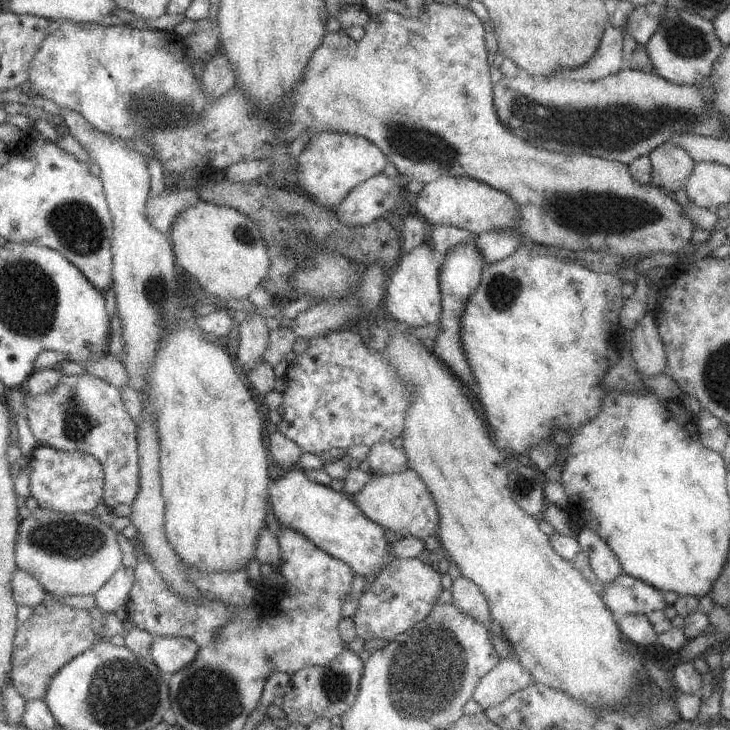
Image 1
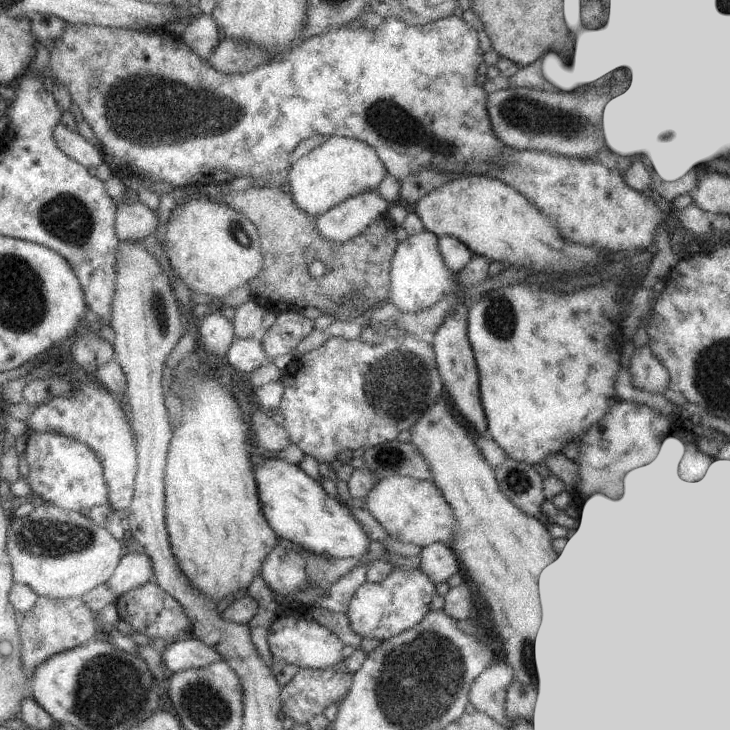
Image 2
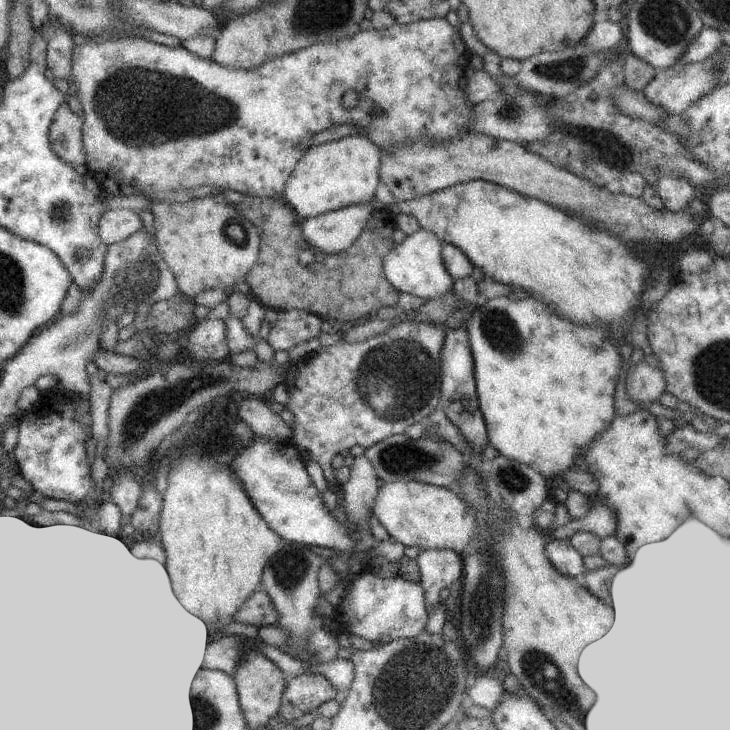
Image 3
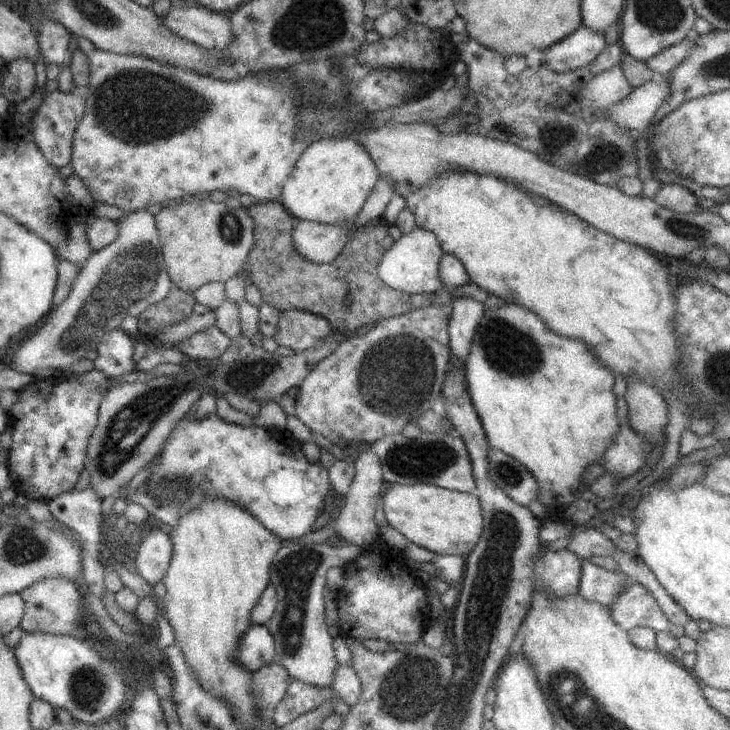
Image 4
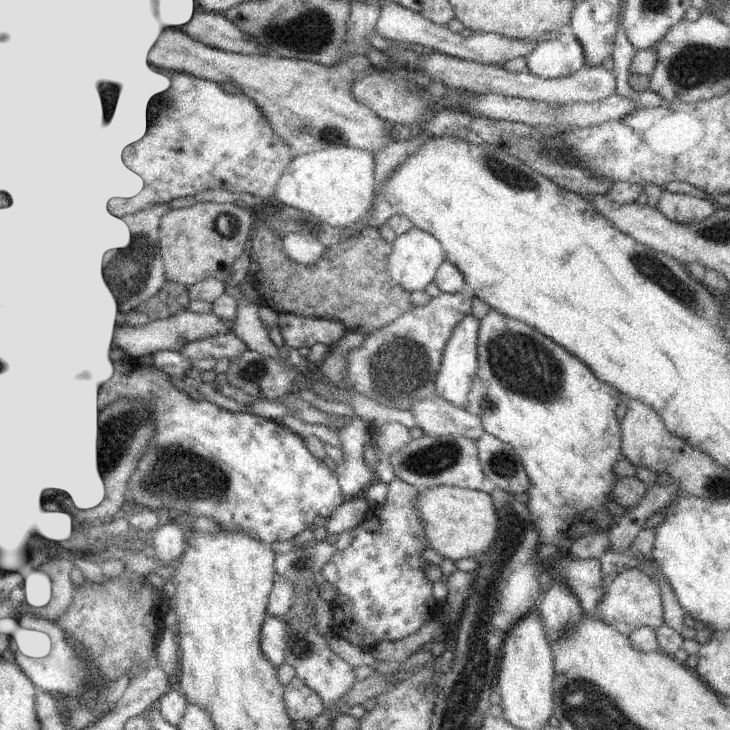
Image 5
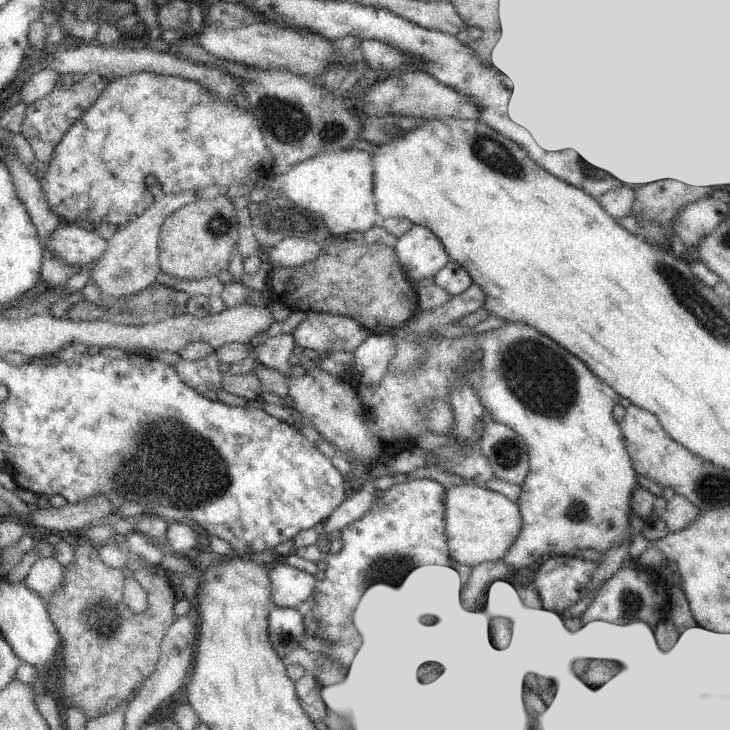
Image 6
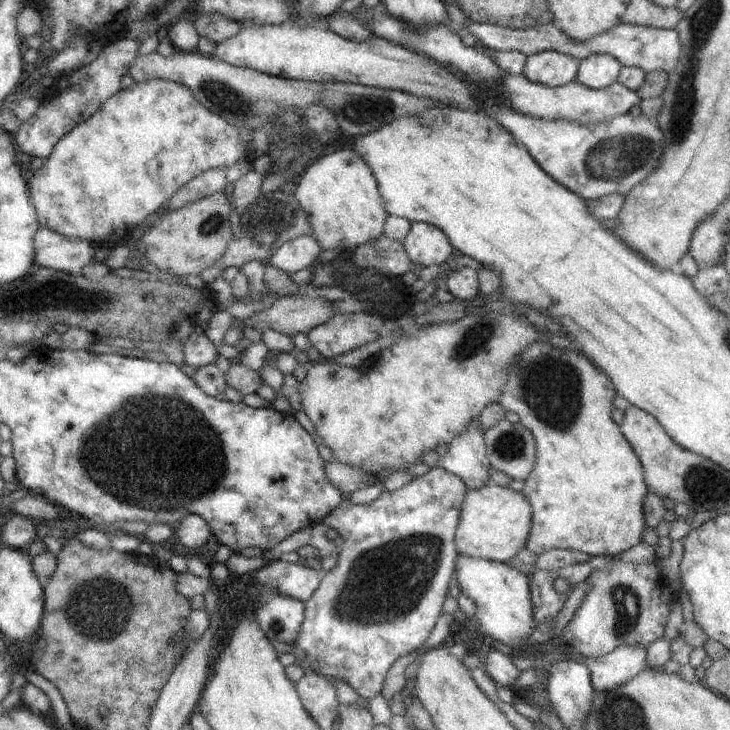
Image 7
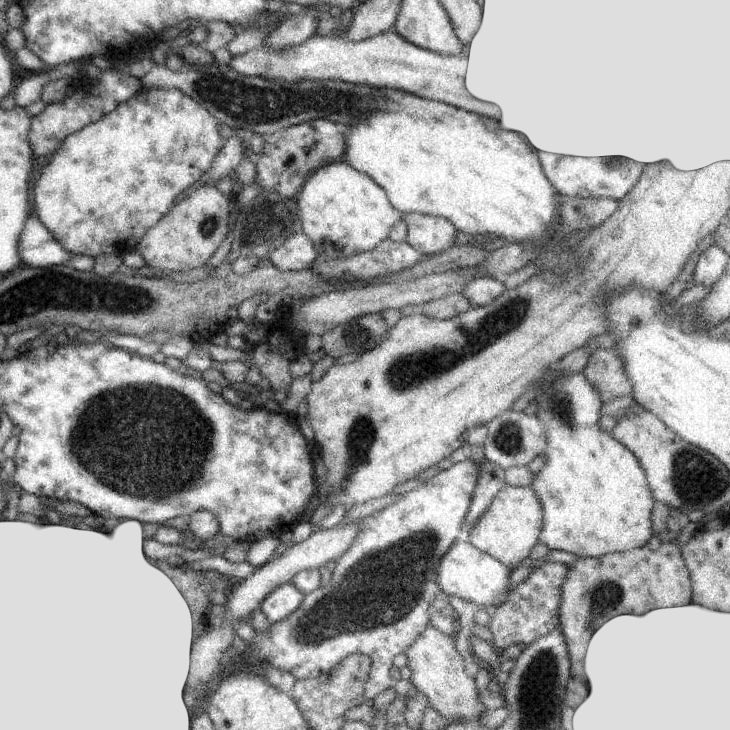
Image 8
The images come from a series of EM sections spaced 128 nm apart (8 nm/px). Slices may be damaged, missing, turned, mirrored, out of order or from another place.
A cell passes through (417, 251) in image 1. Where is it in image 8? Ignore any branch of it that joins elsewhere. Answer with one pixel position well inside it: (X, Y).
(429, 234)

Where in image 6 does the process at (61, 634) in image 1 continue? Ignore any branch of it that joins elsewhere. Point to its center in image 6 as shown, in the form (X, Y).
(44, 577)

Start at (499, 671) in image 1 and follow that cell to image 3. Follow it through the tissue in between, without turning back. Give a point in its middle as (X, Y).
(485, 692)

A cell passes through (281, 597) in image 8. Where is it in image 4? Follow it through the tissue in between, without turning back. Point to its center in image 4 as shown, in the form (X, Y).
(256, 648)

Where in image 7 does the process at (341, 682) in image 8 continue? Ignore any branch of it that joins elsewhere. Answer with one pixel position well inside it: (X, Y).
(317, 694)

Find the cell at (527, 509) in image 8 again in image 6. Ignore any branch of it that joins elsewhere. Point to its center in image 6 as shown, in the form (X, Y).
(480, 526)

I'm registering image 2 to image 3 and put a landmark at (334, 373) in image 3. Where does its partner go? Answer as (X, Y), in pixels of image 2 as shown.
(334, 373)

